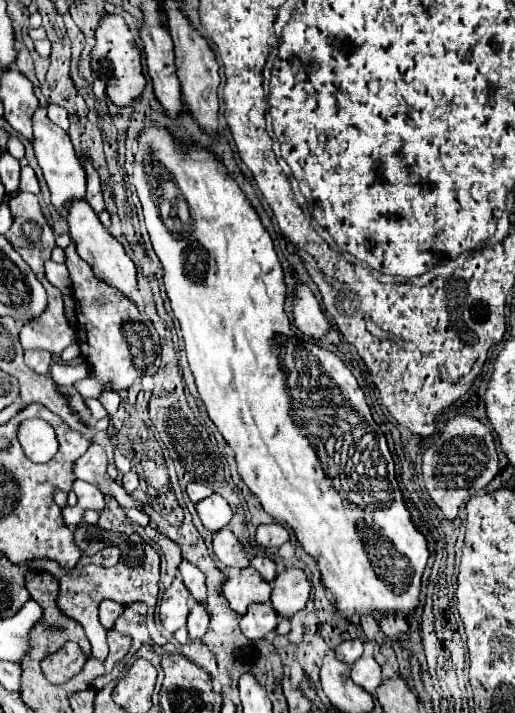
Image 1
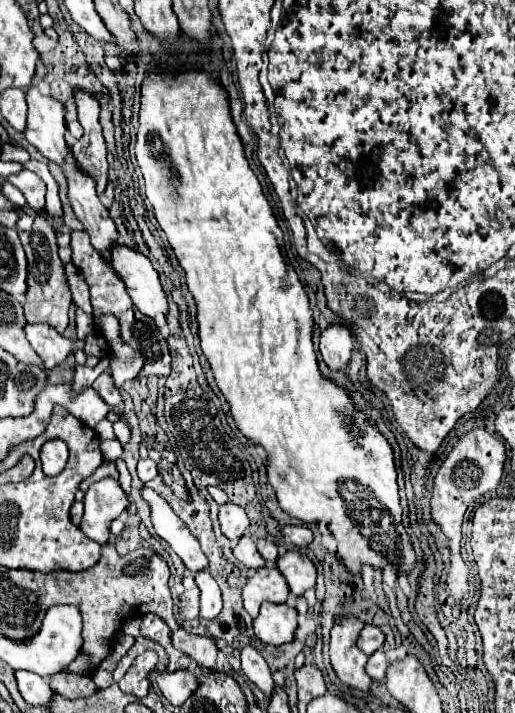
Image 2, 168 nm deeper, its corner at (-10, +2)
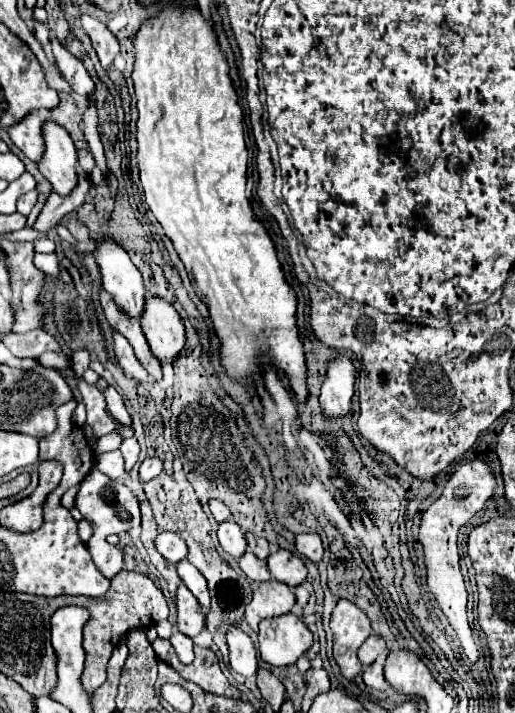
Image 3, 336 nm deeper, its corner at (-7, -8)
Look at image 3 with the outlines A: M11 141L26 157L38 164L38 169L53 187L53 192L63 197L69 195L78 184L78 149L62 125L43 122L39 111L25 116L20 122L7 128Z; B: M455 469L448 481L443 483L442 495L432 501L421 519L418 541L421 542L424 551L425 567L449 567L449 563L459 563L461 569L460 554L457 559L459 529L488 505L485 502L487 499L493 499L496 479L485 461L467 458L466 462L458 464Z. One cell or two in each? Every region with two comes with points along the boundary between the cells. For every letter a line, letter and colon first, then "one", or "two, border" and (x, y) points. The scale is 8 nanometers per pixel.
A: two, border (43, 122), (41, 130), (44, 140), (44, 152), (39, 164)
B: one

